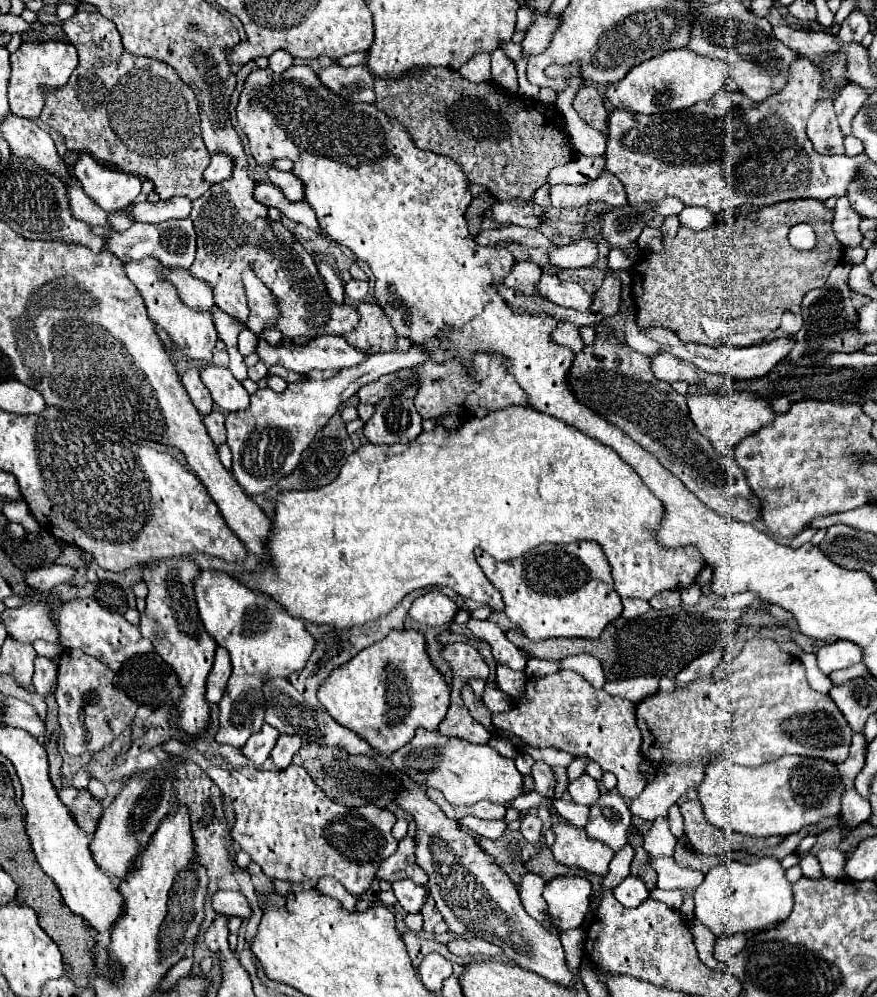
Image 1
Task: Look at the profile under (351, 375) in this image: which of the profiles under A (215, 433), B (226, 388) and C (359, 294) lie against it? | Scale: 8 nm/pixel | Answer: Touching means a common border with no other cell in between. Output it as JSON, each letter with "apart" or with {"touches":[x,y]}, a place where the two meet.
{"A":{"touches":[225,429]},"B":{"touches":[242,409]},"C":"apart"}

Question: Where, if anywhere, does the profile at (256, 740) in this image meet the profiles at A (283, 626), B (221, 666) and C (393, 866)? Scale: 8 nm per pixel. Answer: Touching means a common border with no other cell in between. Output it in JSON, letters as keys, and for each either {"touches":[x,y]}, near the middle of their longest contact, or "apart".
{"A":{"touches":[251,734]},"B":"apart","C":"apart"}

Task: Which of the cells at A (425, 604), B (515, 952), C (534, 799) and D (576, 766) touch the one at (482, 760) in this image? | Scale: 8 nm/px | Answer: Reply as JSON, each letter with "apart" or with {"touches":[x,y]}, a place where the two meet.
{"A":"apart","B":{"touches":[412,781]},"C":{"touches":[515,798]},"D":"apart"}

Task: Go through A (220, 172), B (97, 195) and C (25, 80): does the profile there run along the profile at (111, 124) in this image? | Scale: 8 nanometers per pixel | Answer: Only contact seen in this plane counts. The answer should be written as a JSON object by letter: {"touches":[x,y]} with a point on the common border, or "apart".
{"A":{"touches":[204,171]},"B":{"touches":[110,165]},"C":{"touches":[66,83]}}

